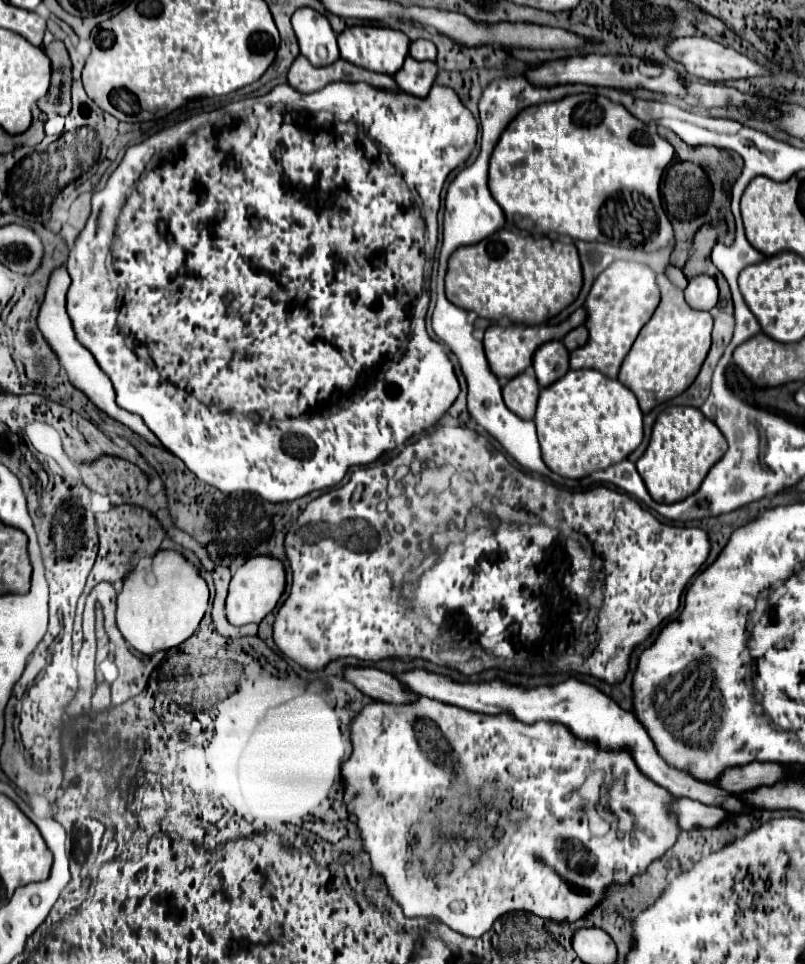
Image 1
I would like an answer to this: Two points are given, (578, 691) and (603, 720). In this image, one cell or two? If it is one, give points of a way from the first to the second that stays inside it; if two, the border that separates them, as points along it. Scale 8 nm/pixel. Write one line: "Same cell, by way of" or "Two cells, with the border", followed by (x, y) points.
Same cell, by way of (589, 706)

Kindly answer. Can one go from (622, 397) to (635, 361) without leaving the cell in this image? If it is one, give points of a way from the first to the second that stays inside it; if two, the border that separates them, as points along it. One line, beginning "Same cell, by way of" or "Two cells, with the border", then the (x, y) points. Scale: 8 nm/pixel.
Two cells, with the border (617, 379), (622, 384), (624, 384), (626, 388), (629, 388), (636, 395), (640, 410), (643, 412), (643, 415)

